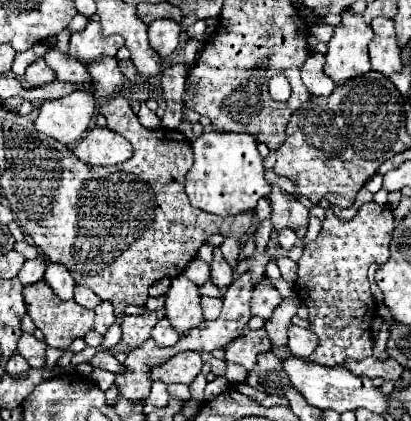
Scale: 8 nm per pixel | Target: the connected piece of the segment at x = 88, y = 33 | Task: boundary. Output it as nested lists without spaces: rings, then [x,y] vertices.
[[[90,20],[82,32],[74,32],[70,38],[68,54],[82,62],[94,62],[104,56],[116,56],[118,48],[124,44],[120,36],[102,36],[100,24]]]

